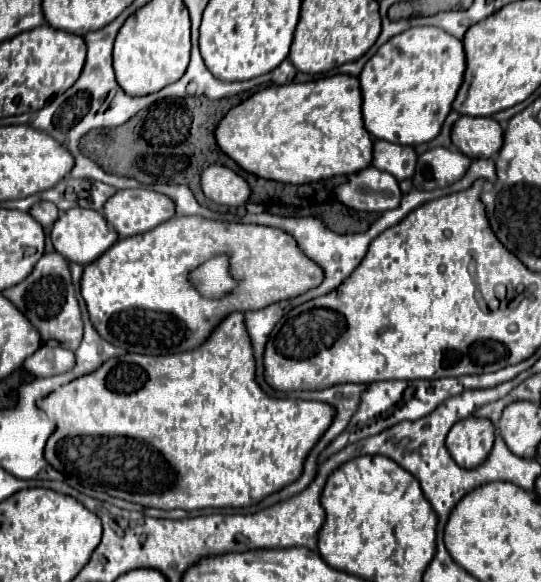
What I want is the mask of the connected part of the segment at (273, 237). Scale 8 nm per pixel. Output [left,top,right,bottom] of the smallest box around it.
[80,216,322,356]

